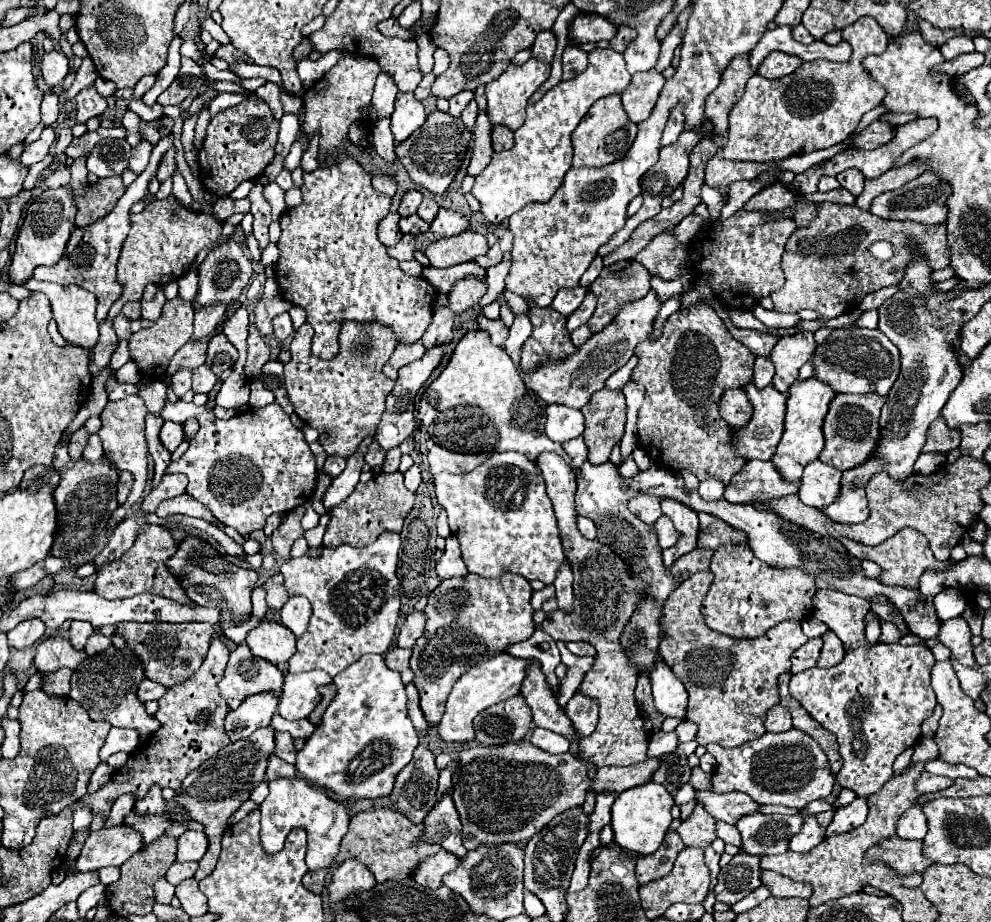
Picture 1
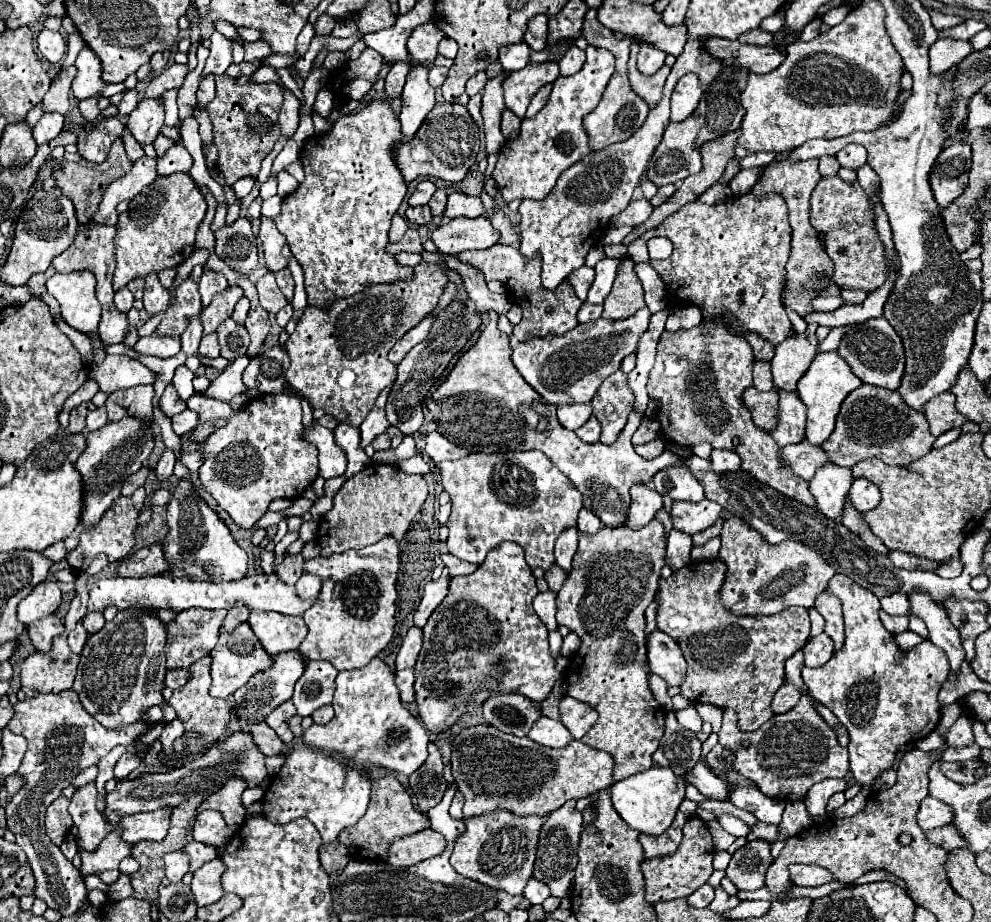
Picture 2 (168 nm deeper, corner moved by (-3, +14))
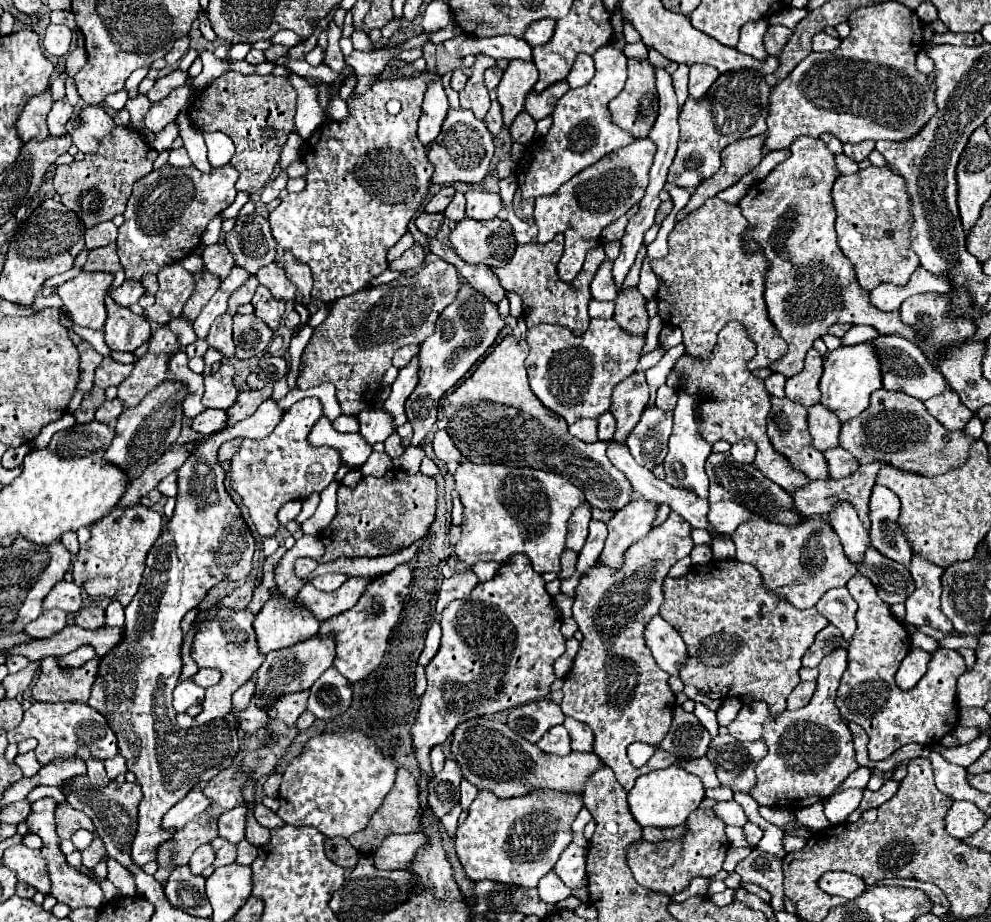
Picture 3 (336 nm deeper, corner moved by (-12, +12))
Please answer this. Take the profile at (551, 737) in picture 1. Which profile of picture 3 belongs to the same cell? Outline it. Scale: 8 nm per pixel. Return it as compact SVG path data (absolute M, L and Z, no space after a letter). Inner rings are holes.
M556 725L552 727L540 741L538 741L538 747L546 753L552 753L552 755L568 755L572 749L570 749L570 743L568 743L568 731L564 729L564 725Z

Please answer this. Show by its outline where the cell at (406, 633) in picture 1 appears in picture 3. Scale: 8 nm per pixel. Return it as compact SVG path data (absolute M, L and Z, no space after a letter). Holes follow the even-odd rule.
M462 571L462 573L452 575L450 579L444 579L444 583L442 583L440 591L438 591L436 613L442 613L444 607L446 607L450 601L468 597L476 583L478 583L478 577L476 577L472 571Z

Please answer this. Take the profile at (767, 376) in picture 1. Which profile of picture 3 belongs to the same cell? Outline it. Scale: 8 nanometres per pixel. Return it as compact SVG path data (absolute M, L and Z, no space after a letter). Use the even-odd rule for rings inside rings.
M772 373L770 377L764 379L764 383L766 383L766 391L768 391L770 395L784 397L784 381L786 381L786 377L782 377L782 375L778 375L778 373Z

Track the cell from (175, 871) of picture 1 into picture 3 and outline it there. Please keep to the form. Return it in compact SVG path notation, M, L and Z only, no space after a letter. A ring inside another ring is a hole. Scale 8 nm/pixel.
M216 837L212 843L212 849L216 851L216 859L212 863L212 867L222 867L222 865L230 865L236 861L236 845L226 841L226 839L220 839Z

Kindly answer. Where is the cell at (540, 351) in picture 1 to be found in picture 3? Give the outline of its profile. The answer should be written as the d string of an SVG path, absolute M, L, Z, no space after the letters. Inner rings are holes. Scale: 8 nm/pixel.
M556 235L550 243L540 245L540 243L526 243L518 245L512 259L504 267L494 267L492 271L498 275L502 287L506 291L514 291L522 297L524 303L524 319L528 329L538 325L538 323L556 323L562 327L568 327L574 335L580 335L588 329L588 303L590 303L590 281L600 267L600 263L606 259L602 247L594 247L588 251L584 267L580 275L572 283L562 283L556 273L558 259L562 257L562 235Z

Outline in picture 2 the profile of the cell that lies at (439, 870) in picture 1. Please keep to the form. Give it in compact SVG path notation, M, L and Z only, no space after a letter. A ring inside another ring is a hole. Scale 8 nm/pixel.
M423 829L419 833L395 839L387 851L387 863L395 867L409 867L439 855L443 849L443 835L439 835L433 829Z

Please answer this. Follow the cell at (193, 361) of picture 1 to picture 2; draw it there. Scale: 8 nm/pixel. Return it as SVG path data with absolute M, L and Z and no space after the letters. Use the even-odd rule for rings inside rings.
M227 287L225 291L217 293L213 301L203 309L203 333L213 333L217 331L219 323L227 317L231 317L235 303L243 297L241 287Z

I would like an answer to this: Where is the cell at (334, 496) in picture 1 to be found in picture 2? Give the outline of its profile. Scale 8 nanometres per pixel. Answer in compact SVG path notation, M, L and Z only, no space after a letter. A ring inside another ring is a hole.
M383 389L373 405L373 409L369 411L369 415L365 417L365 421L361 423L361 437L363 437L363 447L371 445L371 441L383 433L387 427L389 427L389 421L385 417L385 403L387 403L387 395L389 395L389 389Z

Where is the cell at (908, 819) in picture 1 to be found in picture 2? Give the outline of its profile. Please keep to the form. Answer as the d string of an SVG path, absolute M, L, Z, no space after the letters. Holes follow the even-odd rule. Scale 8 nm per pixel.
M925 797L921 803L921 809L917 813L917 821L923 831L929 831L929 829L951 825L953 815L955 813L953 813L951 805L945 805L943 801L933 799L933 797Z

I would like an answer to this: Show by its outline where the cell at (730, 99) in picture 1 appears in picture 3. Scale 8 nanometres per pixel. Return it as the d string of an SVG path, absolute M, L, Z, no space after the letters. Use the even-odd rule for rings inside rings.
M768 27L768 31L764 33L764 47L768 55L774 55L778 57L786 45L786 41L790 39L792 31L786 29L786 27Z

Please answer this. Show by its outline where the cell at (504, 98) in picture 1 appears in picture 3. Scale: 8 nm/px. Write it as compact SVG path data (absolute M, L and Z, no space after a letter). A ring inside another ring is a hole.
M560 81L560 83L552 85L552 87L546 87L540 95L534 95L536 91L532 91L532 93L528 93L528 97L526 97L524 111L528 111L528 113L538 121L538 119L542 119L542 117L546 117L546 115L550 115L550 113L554 111L556 101L558 101L568 89L570 89L570 87L568 87L568 81Z

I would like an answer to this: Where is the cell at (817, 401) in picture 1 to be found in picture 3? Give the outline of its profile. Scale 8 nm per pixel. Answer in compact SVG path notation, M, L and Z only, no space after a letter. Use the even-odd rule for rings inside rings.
M860 343L850 347L838 347L836 351L828 353L824 359L824 373L820 379L820 403L836 413L840 423L846 419L856 417L864 407L868 407L870 395L882 387L878 357L874 353L872 343Z

